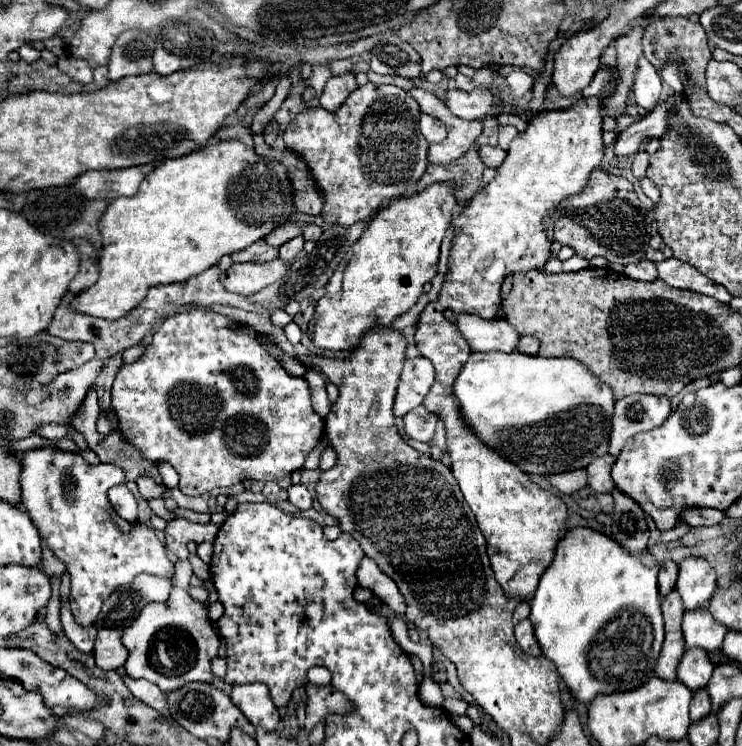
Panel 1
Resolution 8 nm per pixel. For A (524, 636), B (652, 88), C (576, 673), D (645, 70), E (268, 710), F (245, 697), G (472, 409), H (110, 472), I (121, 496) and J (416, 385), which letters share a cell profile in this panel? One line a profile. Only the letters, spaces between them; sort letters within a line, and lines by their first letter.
A
B D
C
E F
G
H
I
J

